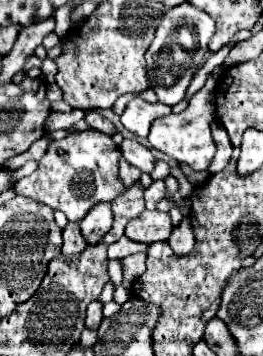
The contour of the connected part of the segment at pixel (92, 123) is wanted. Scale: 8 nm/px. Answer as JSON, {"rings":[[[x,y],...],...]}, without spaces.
{"rings":[[[87,111],[87,117],[85,117],[85,121],[89,123],[89,127],[91,127],[91,129],[97,129],[97,131],[101,131],[101,133],[109,135],[109,137],[117,133],[115,125],[113,125],[109,119],[105,119],[103,115],[99,115],[97,111]]]}

